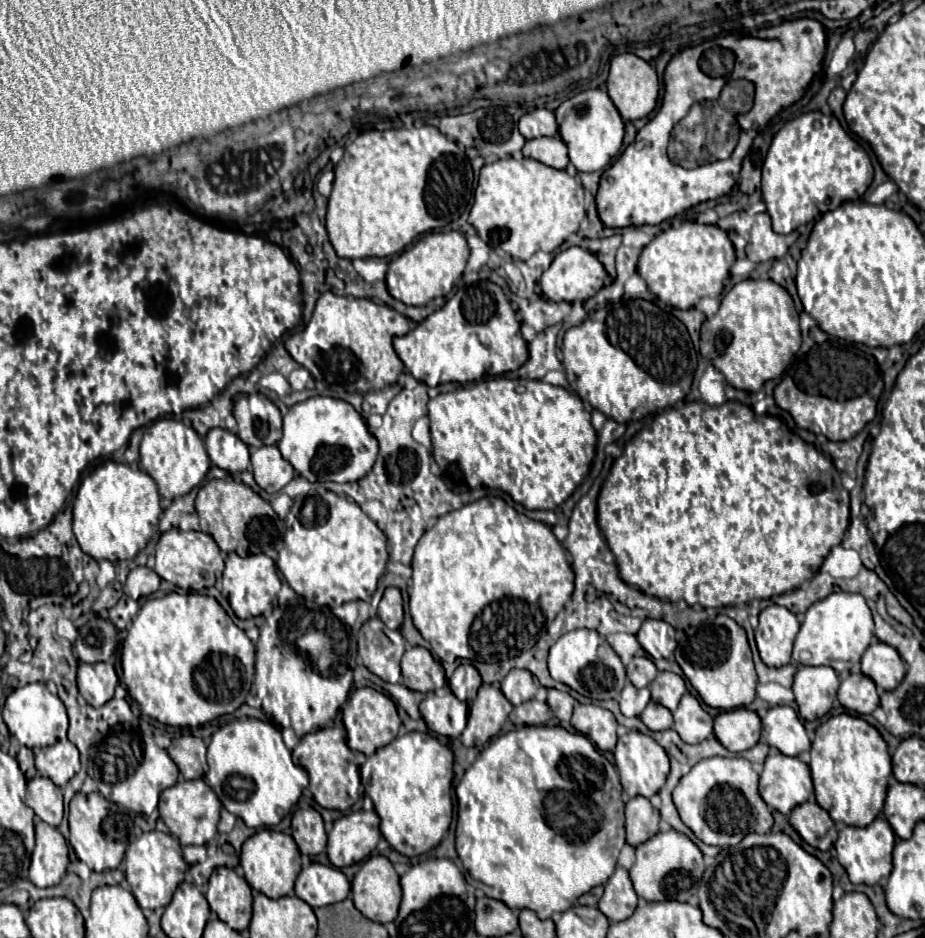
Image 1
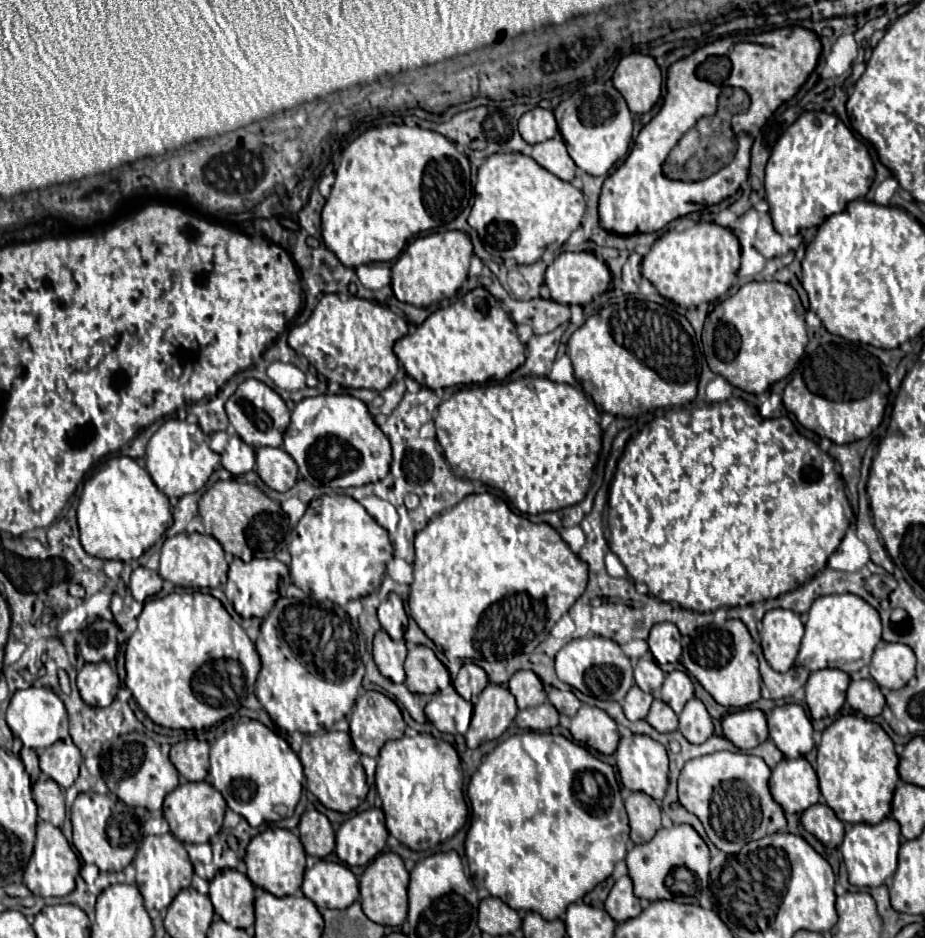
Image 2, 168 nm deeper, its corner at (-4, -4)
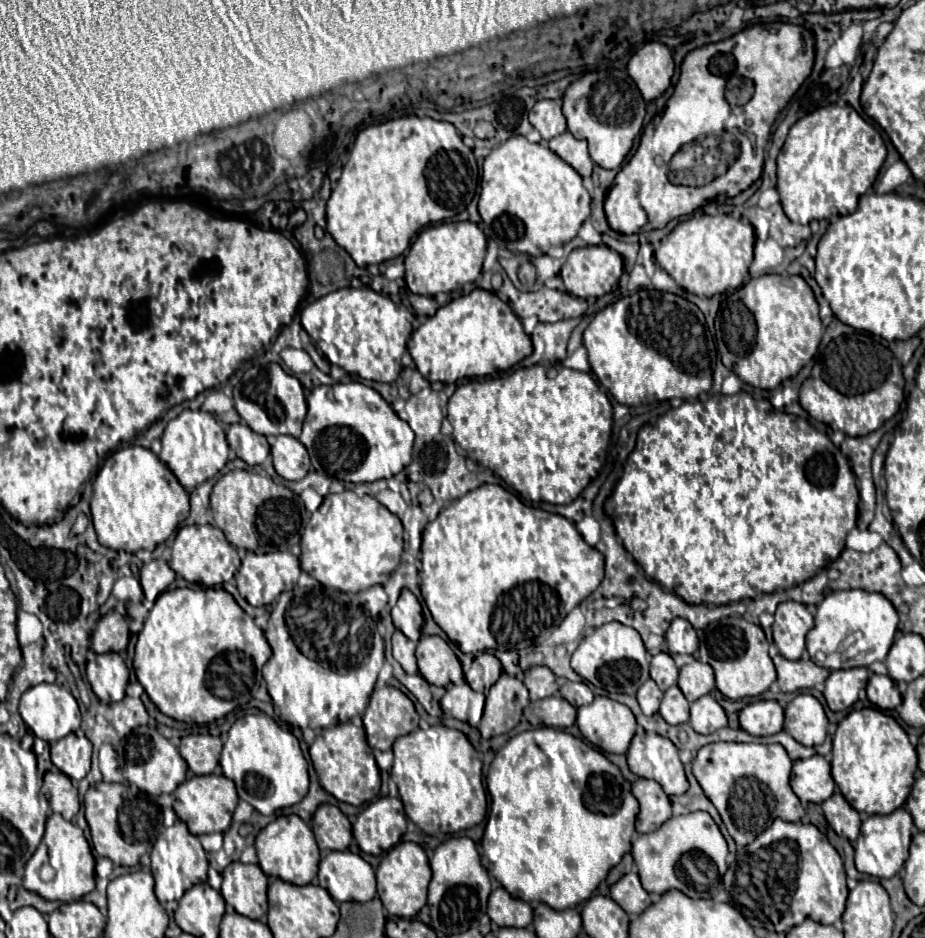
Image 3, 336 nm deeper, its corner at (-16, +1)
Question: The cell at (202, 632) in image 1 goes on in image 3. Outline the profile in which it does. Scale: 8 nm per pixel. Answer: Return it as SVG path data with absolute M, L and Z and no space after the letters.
M176 588L176 590L166 590L166 592L162 592L162 594L158 596L154 608L150 610L148 618L144 620L144 628L142 628L142 632L138 633L138 644L136 644L136 654L134 654L134 672L136 672L136 666L138 666L138 672L136 672L138 681L144 686L146 694L150 696L150 700L158 706L158 710L160 710L162 714L166 714L166 716L170 716L170 718L174 718L174 720L178 720L178 722L208 724L208 722L216 722L216 720L224 718L224 716L230 714L234 708L244 706L244 704L252 698L250 692L252 692L252 688L254 688L254 672L256 672L255 683L262 686L264 679L261 669L264 666L264 662L266 662L270 656L272 656L272 650L270 650L270 646L268 646L268 642L266 642L266 638L264 638L264 632L256 626L255 621L252 620L252 616L248 616L248 614L236 604L236 600L232 598L230 592L226 592L224 588L196 588L196 590L192 590L192 588Z

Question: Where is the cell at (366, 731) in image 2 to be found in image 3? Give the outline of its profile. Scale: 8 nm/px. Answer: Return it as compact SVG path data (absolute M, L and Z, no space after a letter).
M392 686L376 688L362 716L368 744L376 750L392 750L396 738L418 728L418 714L412 700Z

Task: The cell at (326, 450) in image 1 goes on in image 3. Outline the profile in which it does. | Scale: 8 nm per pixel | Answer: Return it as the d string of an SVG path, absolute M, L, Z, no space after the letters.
M360 382L318 386L308 396L308 416L300 434L300 442L306 446L312 466L318 474L342 482L374 482L382 478L392 478L404 470L412 460L412 442L414 432L406 422L402 422L390 404L374 390Z

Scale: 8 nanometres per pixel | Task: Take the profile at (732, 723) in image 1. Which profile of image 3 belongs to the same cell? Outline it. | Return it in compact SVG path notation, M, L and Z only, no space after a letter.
M756 700L740 710L740 726L752 736L772 736L782 730L784 710L776 700Z

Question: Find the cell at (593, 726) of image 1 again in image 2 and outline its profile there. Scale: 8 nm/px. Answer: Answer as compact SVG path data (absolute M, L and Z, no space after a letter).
M582 705L578 709L578 713L570 719L568 731L576 741L604 755L612 755L620 741L616 721L602 709L590 705Z

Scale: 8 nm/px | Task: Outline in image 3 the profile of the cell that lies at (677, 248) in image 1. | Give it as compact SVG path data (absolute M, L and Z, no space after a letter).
M728 214L716 216L694 216L682 220L660 244L654 258L664 268L674 282L690 294L714 296L724 294L728 288L738 288L748 278L748 260L744 254L744 244L750 240L750 252L754 248L754 230L746 220L736 220Z

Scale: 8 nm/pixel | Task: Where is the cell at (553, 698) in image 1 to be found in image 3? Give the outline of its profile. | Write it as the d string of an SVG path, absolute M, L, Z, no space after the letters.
M566 682L566 684L562 684L560 694L562 694L562 698L566 698L576 708L590 704L594 698L592 690L584 682Z

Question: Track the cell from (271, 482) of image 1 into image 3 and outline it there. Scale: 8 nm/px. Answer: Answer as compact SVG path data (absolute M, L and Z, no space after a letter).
M276 436L272 444L274 470L284 480L302 480L310 470L310 458L304 444L294 436Z

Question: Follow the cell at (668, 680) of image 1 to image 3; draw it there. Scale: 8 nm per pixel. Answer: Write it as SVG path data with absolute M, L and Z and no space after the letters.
M698 660L686 664L680 668L678 688L684 692L688 702L698 700L704 694L710 694L714 690L714 672L708 664L702 664Z

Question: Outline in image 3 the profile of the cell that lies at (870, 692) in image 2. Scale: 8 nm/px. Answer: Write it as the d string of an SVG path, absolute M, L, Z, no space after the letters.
M872 674L868 678L866 694L868 694L868 700L874 706L878 706L880 710L892 710L892 708L896 708L902 702L898 686L896 686L896 682L890 676Z

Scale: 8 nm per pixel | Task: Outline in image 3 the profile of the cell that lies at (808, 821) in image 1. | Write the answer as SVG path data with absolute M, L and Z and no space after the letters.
M834 792L826 802L822 802L822 812L828 826L838 834L846 836L850 842L858 838L860 832L860 816L858 812L844 800L840 792Z

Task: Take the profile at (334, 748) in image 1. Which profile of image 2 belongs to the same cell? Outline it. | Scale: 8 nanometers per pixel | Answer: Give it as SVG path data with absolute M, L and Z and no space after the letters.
M328 731L324 735L306 735L300 749L300 761L304 765L306 787L316 799L334 811L350 813L366 798L369 791L366 774L360 762L360 755L354 751L348 733Z

